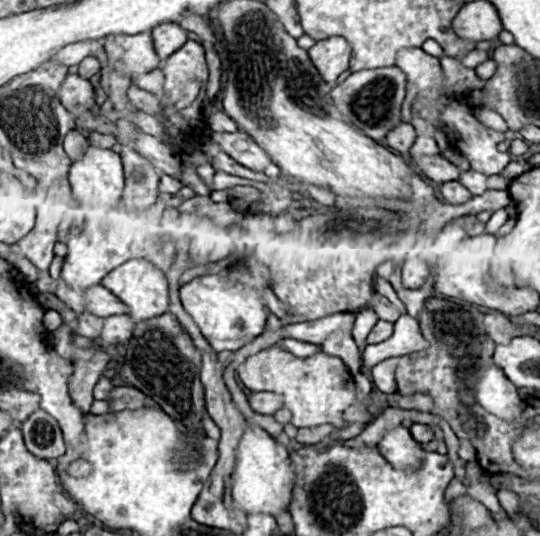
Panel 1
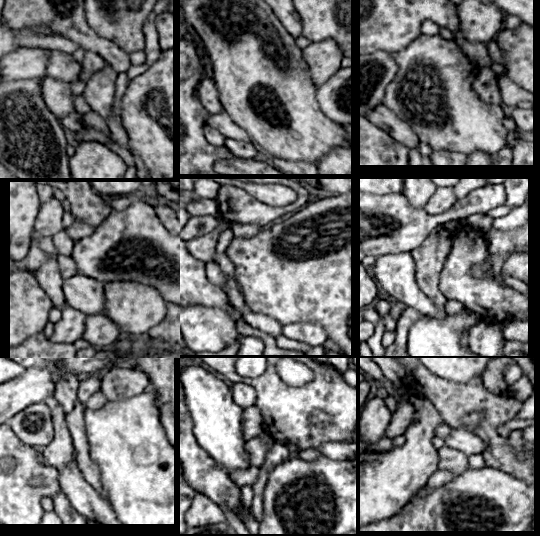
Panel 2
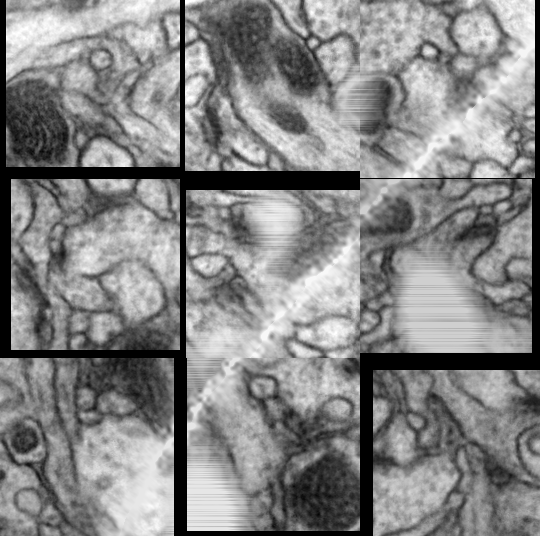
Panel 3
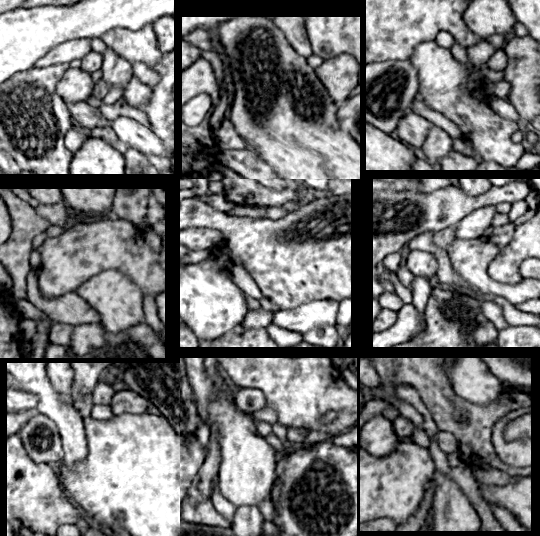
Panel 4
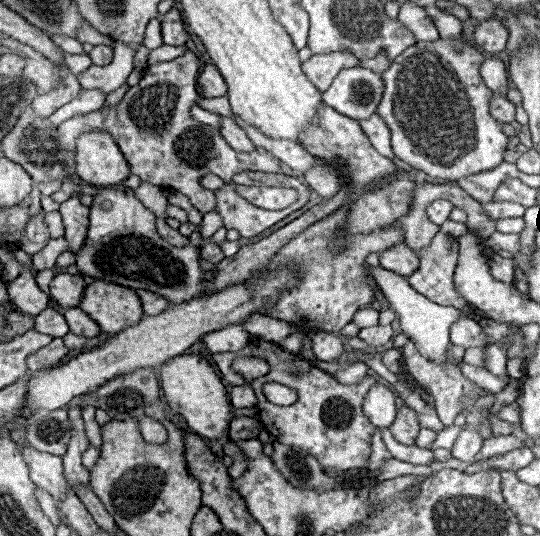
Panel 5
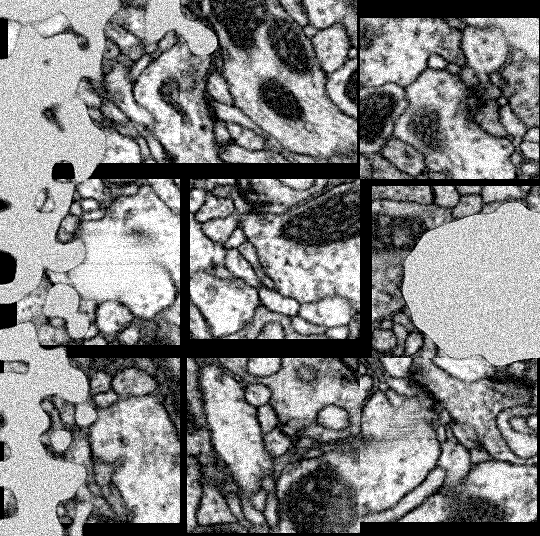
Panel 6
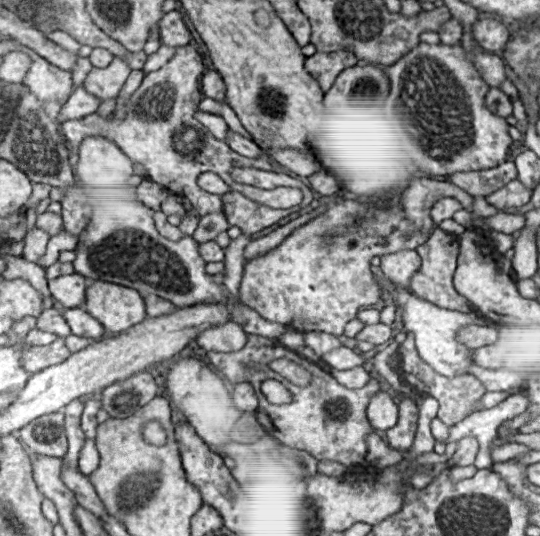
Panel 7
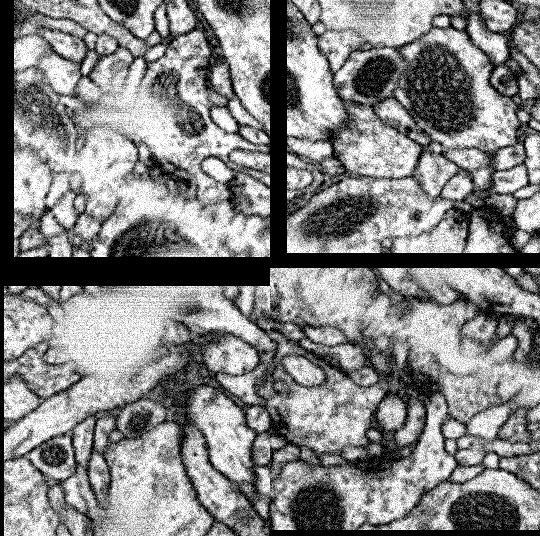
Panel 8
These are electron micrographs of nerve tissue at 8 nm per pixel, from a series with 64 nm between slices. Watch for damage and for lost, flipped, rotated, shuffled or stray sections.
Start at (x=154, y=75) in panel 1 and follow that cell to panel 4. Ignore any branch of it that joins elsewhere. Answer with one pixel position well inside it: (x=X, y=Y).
(x=147, y=77)

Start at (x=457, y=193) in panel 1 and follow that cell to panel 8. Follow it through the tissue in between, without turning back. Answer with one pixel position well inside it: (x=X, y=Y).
(x=457, y=189)

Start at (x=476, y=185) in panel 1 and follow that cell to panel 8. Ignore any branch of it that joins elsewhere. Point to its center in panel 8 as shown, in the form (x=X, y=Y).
(x=482, y=180)

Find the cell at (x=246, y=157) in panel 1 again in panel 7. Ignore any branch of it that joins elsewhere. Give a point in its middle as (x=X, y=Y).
(x=240, y=144)

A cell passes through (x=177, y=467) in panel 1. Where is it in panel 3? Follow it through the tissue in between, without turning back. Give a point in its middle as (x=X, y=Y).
(x=120, y=466)

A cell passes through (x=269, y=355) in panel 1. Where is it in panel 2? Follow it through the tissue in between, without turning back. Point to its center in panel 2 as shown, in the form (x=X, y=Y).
(x=287, y=412)

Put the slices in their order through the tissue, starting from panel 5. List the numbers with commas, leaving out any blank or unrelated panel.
5, 7, 8, 2, 6, 3, 4, 1

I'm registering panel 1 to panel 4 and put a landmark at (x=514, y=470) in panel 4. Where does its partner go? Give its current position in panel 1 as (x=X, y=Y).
(x=532, y=476)

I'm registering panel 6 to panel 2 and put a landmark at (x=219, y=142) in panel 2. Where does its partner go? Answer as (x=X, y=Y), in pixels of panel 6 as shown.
(x=226, y=131)

